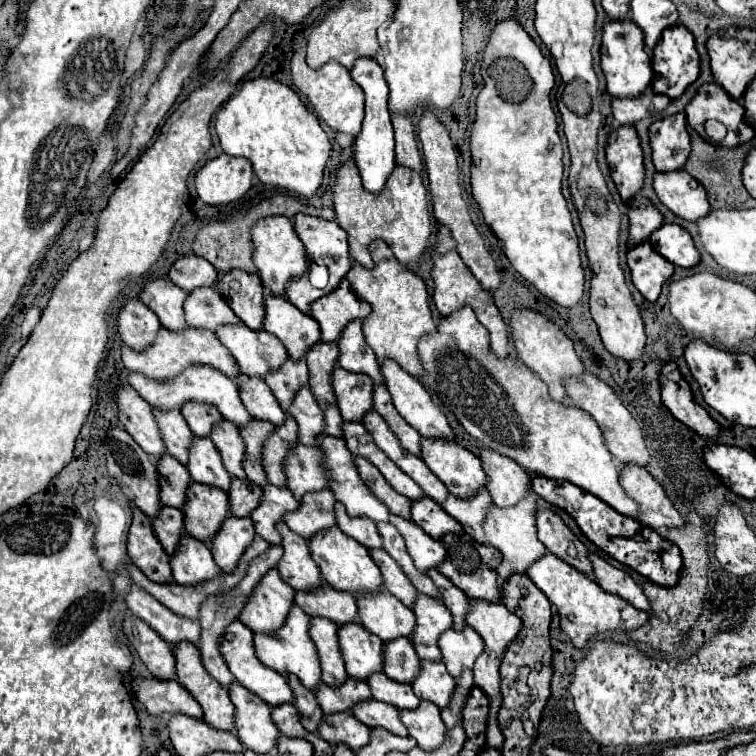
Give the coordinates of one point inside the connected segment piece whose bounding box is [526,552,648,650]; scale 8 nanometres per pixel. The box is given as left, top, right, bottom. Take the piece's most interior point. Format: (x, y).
(585, 610)

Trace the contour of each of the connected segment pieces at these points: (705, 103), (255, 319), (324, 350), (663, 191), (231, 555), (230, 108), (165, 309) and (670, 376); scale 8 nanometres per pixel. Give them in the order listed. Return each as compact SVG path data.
M704 84L686 108L688 124L704 138L704 122L714 118L728 128L726 138L720 142L724 148L738 146L738 126L744 120L744 108L728 96L718 84Z
M228 272L224 278L218 280L216 288L248 328L256 332L262 330L266 310L264 310L264 288L258 274Z
M316 344L306 356L310 370L310 388L326 416L326 434L342 438L342 416L332 390L332 372L338 364L338 344Z
M686 170L664 174L656 172L654 190L660 202L684 220L696 222L700 218L706 218L710 212L710 202L704 186L694 180Z
M228 516L228 520L224 520L220 536L216 536L216 540L212 540L210 544L216 564L224 572L234 572L238 560L242 558L246 548L254 542L254 536L256 536L254 522L250 518Z
M256 78L222 106L215 120L220 146L228 156L242 156L252 162L254 174L262 184L282 188L290 194L310 198L322 186L324 166L332 156L332 144L318 124L318 118L306 110L298 94L270 78Z
M154 280L146 284L144 292L140 294L140 300L160 318L162 326L180 332L186 330L188 324L184 320L184 300L186 292L182 288L176 288L170 280Z
M674 362L664 366L662 402L682 424L686 424L698 436L718 440L720 424L692 398L692 390Z

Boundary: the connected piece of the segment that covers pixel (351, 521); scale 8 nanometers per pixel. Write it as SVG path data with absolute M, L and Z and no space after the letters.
M336 504L336 524L338 528L348 534L350 538L354 538L356 542L360 542L362 546L374 550L374 548L382 548L382 538L378 534L378 528L376 524L372 524L370 520L356 520L356 518L350 518L346 514L346 508L344 504Z

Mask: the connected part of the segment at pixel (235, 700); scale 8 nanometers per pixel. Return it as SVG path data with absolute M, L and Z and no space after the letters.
M234 682L228 692L232 704L236 706L238 738L248 750L256 754L270 754L280 738L280 730L270 716L272 708L238 682Z

